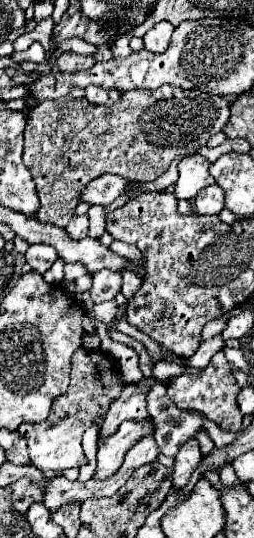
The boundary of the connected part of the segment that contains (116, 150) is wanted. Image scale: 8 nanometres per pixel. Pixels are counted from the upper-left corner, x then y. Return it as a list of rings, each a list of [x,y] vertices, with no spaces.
[[[163,85],[155,91],[127,91],[111,107],[95,107],[87,99],[73,99],[65,95],[61,99],[47,99],[33,107],[27,127],[25,127],[25,167],[31,171],[37,185],[37,195],[41,207],[35,215],[41,223],[51,223],[57,227],[67,227],[73,217],[75,207],[81,201],[81,191],[85,183],[97,179],[99,175],[113,173],[125,181],[155,181],[161,177],[173,161],[179,161],[187,155],[193,155],[209,137],[219,133],[229,121],[229,99],[221,95],[209,95],[197,89],[181,89],[173,85]]]

